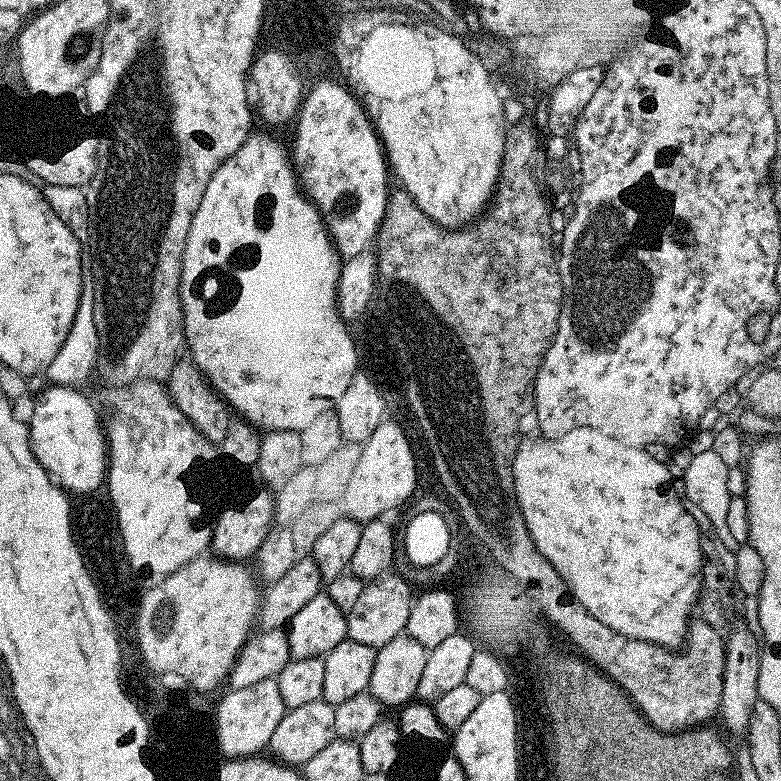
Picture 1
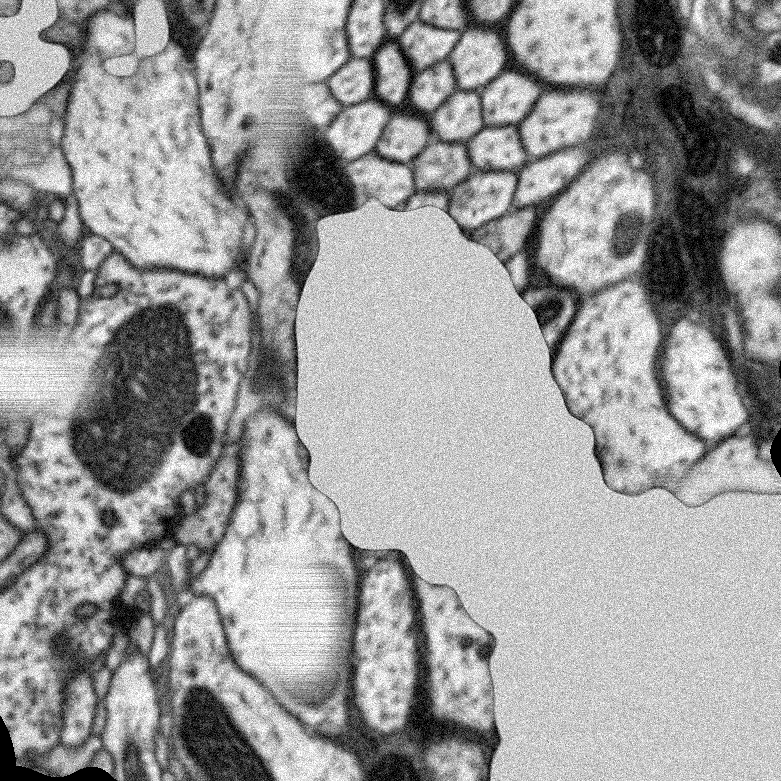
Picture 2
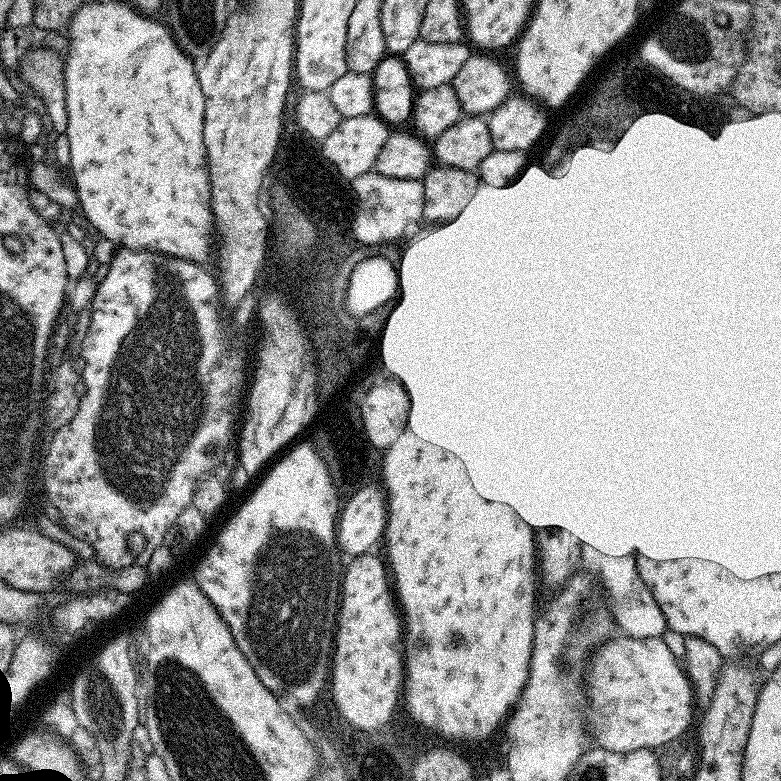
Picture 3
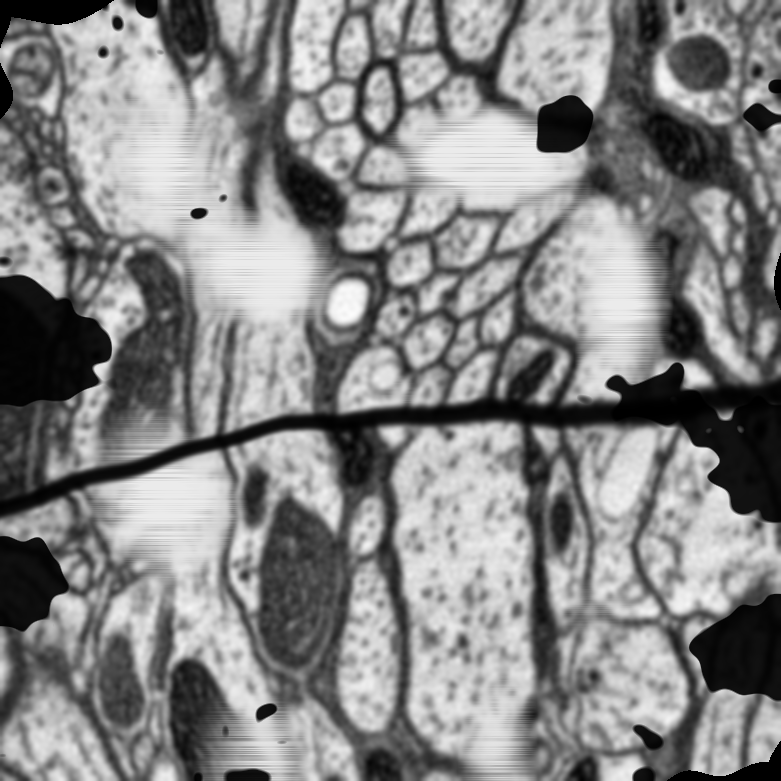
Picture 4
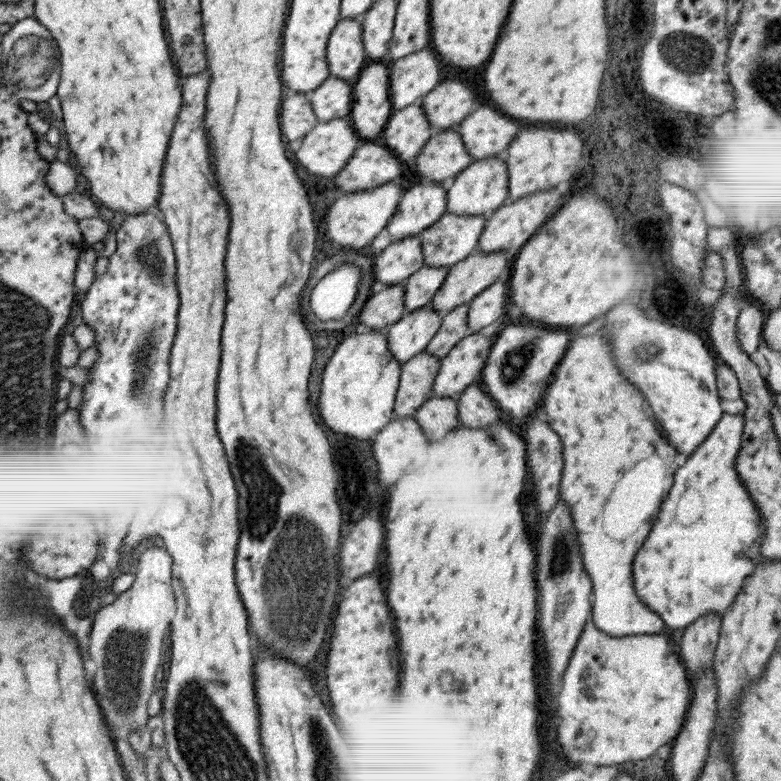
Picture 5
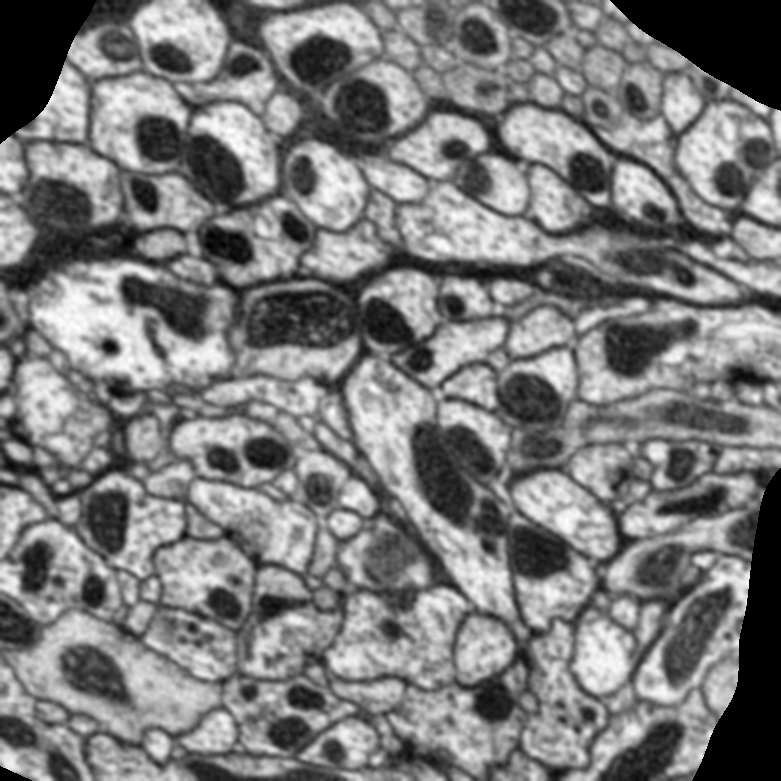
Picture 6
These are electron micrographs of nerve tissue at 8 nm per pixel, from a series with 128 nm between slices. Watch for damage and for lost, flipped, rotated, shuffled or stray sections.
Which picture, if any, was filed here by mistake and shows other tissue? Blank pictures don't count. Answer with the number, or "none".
6

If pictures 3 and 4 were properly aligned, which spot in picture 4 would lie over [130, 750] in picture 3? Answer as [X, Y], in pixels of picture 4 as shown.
[147, 757]

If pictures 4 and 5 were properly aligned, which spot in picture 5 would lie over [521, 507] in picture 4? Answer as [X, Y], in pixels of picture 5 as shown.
[524, 528]

